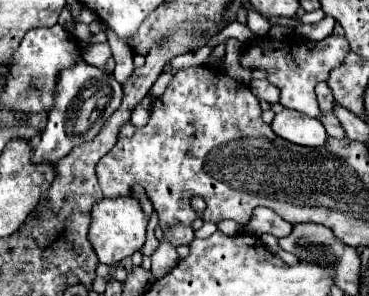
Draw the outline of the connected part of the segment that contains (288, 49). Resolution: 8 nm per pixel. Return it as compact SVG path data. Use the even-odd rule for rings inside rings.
M288 34L282 40L274 40L270 36L258 36L242 48L240 64L250 70L264 70L268 74L268 82L272 82L280 90L278 102L284 108L298 110L310 118L318 118L320 110L318 110L314 88L318 82L328 80L330 70L344 64L348 52L350 52L348 40L336 34L330 34L320 42L312 42L296 34Z

